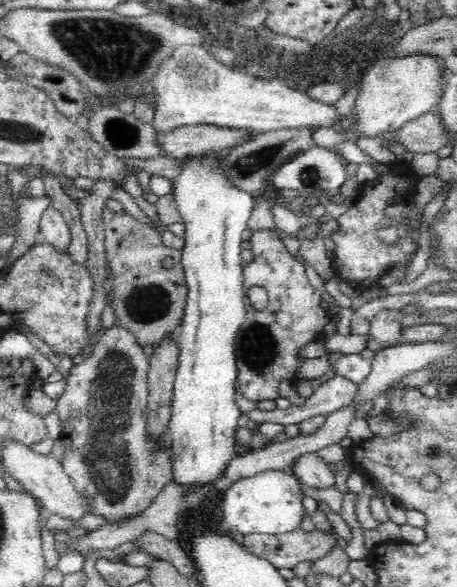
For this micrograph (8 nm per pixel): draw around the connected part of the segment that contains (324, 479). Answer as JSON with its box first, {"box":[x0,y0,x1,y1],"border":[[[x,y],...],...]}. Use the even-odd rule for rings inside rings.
{"box":[293,452,336,489],"border":[[[315,452],[300,456],[293,464],[293,474],[308,487],[316,489],[336,488],[334,471],[327,457]]]}

